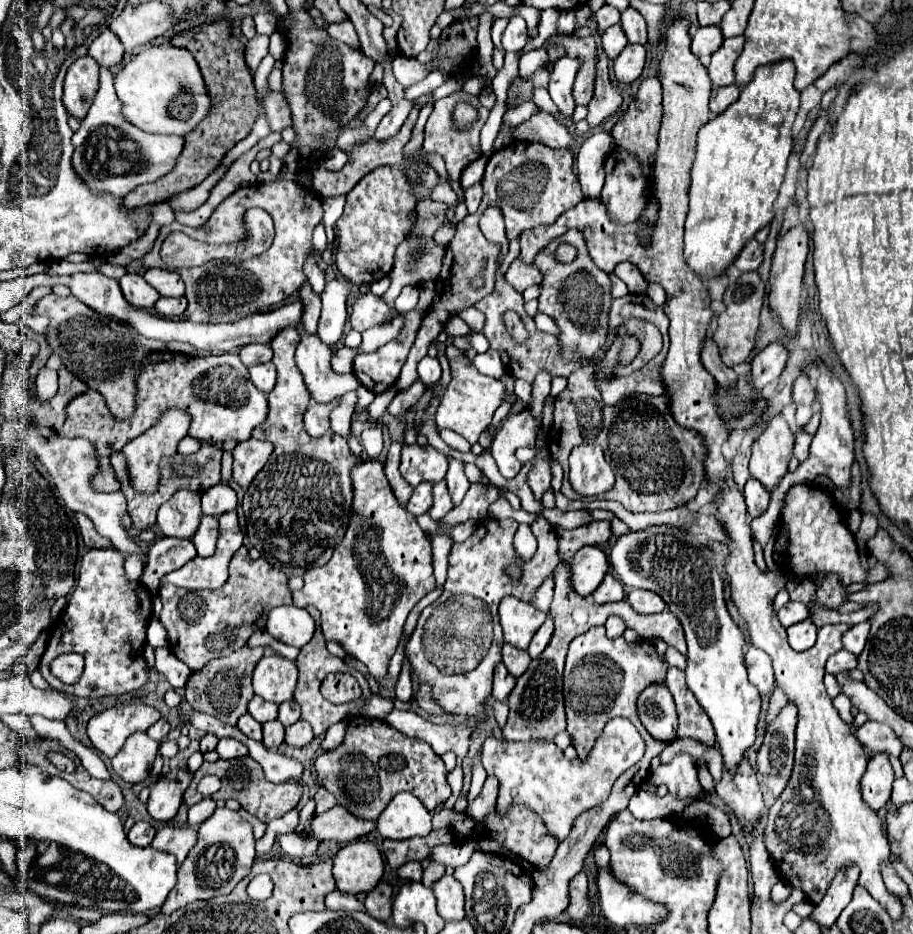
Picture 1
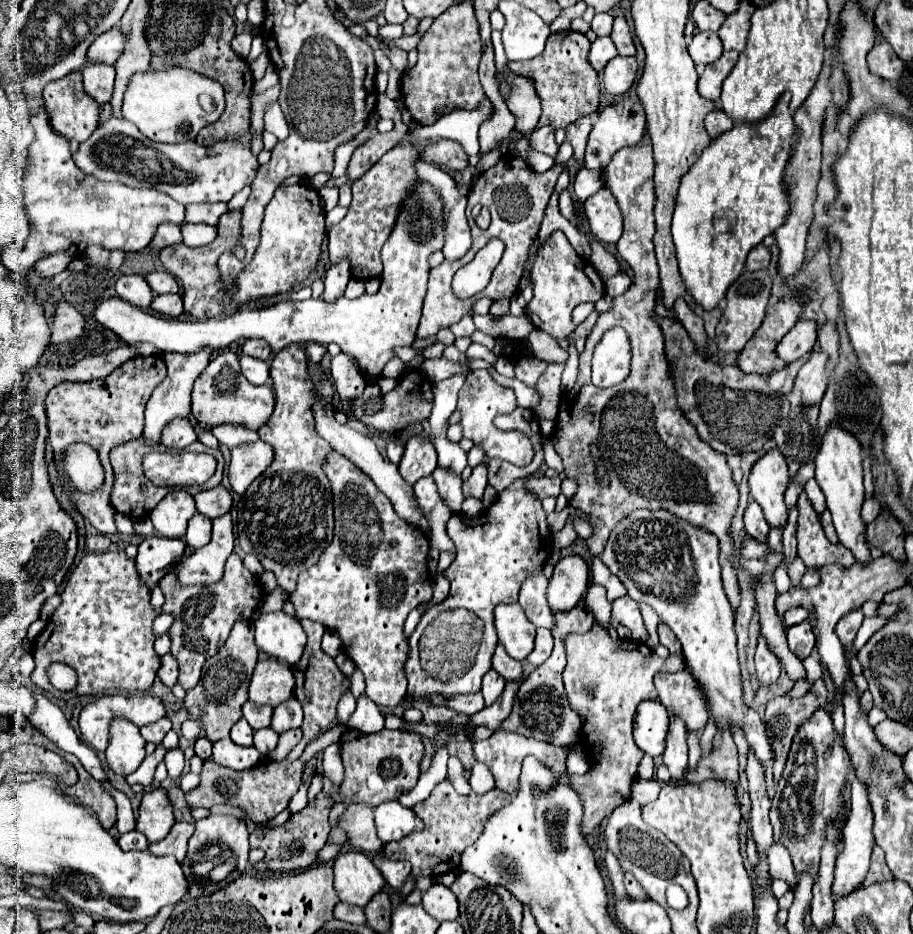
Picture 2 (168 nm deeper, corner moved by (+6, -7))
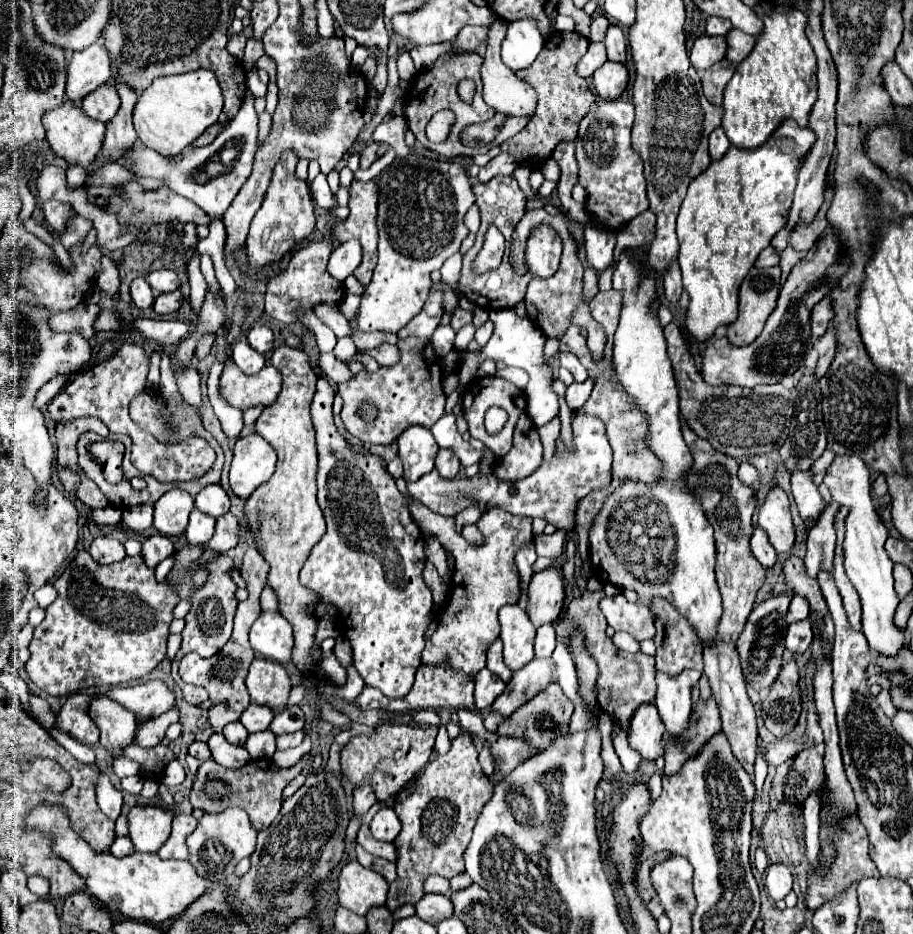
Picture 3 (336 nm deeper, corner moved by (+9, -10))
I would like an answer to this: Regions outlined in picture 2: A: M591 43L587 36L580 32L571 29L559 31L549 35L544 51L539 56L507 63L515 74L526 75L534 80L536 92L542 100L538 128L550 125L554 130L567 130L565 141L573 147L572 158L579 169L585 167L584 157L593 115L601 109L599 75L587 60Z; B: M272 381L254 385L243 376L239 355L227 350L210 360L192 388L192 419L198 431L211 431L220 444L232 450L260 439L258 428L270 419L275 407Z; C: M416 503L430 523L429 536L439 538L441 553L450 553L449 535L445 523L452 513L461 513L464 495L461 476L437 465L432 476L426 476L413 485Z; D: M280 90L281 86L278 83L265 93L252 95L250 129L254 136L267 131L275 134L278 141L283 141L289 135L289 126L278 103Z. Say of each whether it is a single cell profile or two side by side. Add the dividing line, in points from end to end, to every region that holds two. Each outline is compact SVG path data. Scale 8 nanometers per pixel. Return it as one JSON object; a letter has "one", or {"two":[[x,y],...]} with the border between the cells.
{"A":{"two":[[592,115],[582,115],[564,128]]},"B":{"two":[[257,429],[240,423],[219,423],[209,430]]},"C":{"two":[[432,474],[438,493],[452,512]]},"D":{"two":[[277,101],[271,101],[264,108],[264,130]]}}

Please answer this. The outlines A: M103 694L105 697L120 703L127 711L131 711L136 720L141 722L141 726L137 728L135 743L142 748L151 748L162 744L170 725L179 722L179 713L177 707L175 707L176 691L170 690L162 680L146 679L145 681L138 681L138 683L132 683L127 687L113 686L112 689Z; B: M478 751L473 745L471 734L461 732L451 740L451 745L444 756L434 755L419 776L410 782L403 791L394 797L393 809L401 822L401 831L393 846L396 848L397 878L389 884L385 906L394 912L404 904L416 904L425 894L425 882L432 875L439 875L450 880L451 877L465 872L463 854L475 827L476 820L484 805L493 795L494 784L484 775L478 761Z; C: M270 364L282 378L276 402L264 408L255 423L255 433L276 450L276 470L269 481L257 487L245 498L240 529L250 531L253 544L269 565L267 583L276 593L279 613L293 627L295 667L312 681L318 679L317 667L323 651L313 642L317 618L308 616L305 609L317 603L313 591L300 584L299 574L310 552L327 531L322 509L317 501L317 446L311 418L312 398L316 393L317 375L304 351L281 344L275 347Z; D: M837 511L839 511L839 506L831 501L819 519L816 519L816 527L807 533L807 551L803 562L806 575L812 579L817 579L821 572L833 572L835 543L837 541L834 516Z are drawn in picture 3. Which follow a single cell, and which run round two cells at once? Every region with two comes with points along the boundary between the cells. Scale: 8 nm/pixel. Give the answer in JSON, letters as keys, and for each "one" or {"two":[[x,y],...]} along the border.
{"A":{"two":[[174,707],[150,720],[141,722]]},"B":"one","C":"one","D":"one"}

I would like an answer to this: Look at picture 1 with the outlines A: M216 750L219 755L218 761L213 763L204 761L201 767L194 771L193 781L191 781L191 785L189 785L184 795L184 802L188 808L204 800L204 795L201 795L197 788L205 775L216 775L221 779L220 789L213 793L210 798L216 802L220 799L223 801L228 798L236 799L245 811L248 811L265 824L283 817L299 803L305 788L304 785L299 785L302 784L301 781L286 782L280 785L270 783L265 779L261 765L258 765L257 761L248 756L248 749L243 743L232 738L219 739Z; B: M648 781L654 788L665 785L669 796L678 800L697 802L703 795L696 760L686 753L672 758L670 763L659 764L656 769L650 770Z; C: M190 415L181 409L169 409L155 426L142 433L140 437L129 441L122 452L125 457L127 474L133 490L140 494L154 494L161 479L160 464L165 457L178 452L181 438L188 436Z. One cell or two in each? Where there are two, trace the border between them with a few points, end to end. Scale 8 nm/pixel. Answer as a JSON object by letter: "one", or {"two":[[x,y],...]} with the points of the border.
{"A":{"two":[[247,756],[227,759],[219,758]]},"B":"one","C":"one"}

